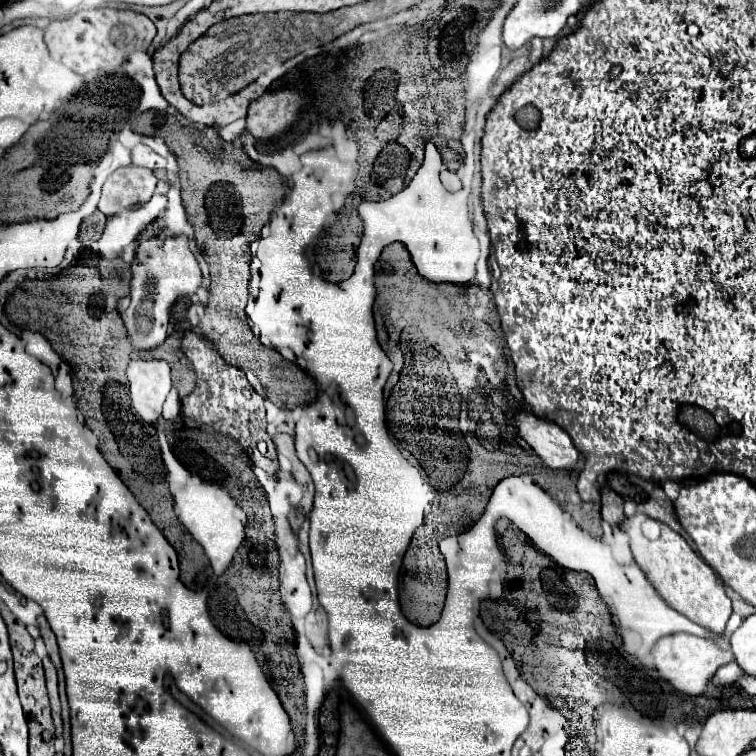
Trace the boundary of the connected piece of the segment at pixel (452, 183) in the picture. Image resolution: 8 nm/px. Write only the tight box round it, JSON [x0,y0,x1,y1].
[441,170,461,192]

